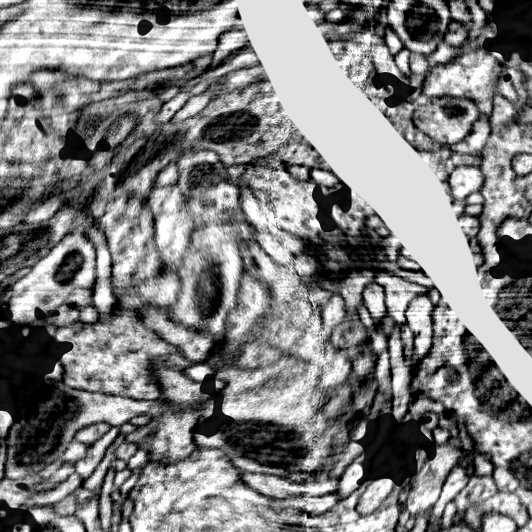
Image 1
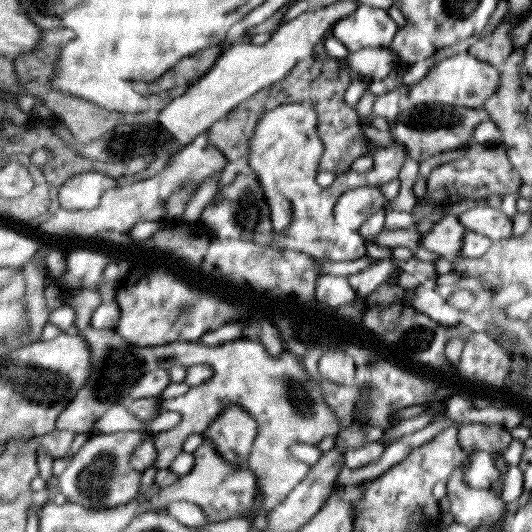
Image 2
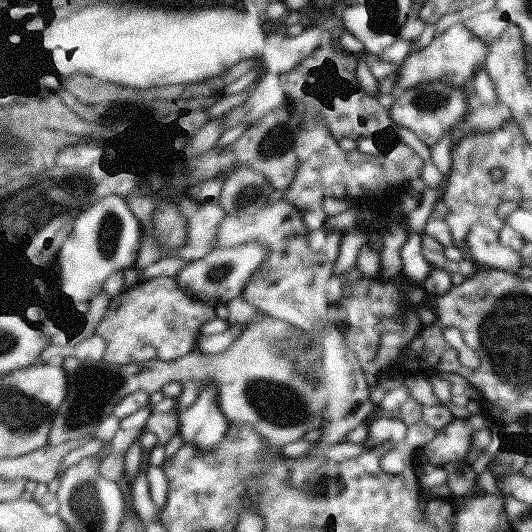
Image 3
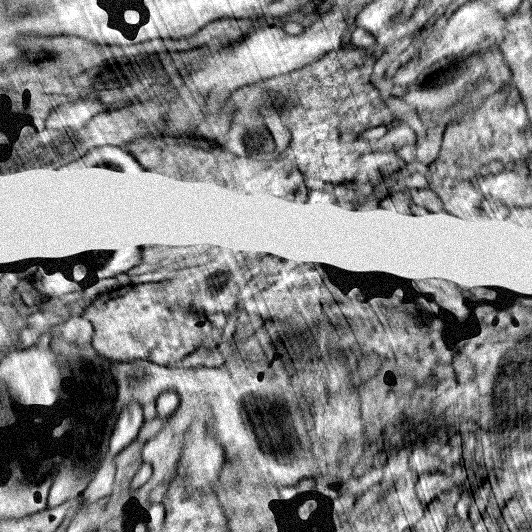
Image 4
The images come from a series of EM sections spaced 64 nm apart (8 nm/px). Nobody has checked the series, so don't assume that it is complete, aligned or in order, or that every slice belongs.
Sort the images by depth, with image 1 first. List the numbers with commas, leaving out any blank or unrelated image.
1, 3, 4, 2

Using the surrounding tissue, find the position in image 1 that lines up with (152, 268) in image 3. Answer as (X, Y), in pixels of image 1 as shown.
(120, 298)

